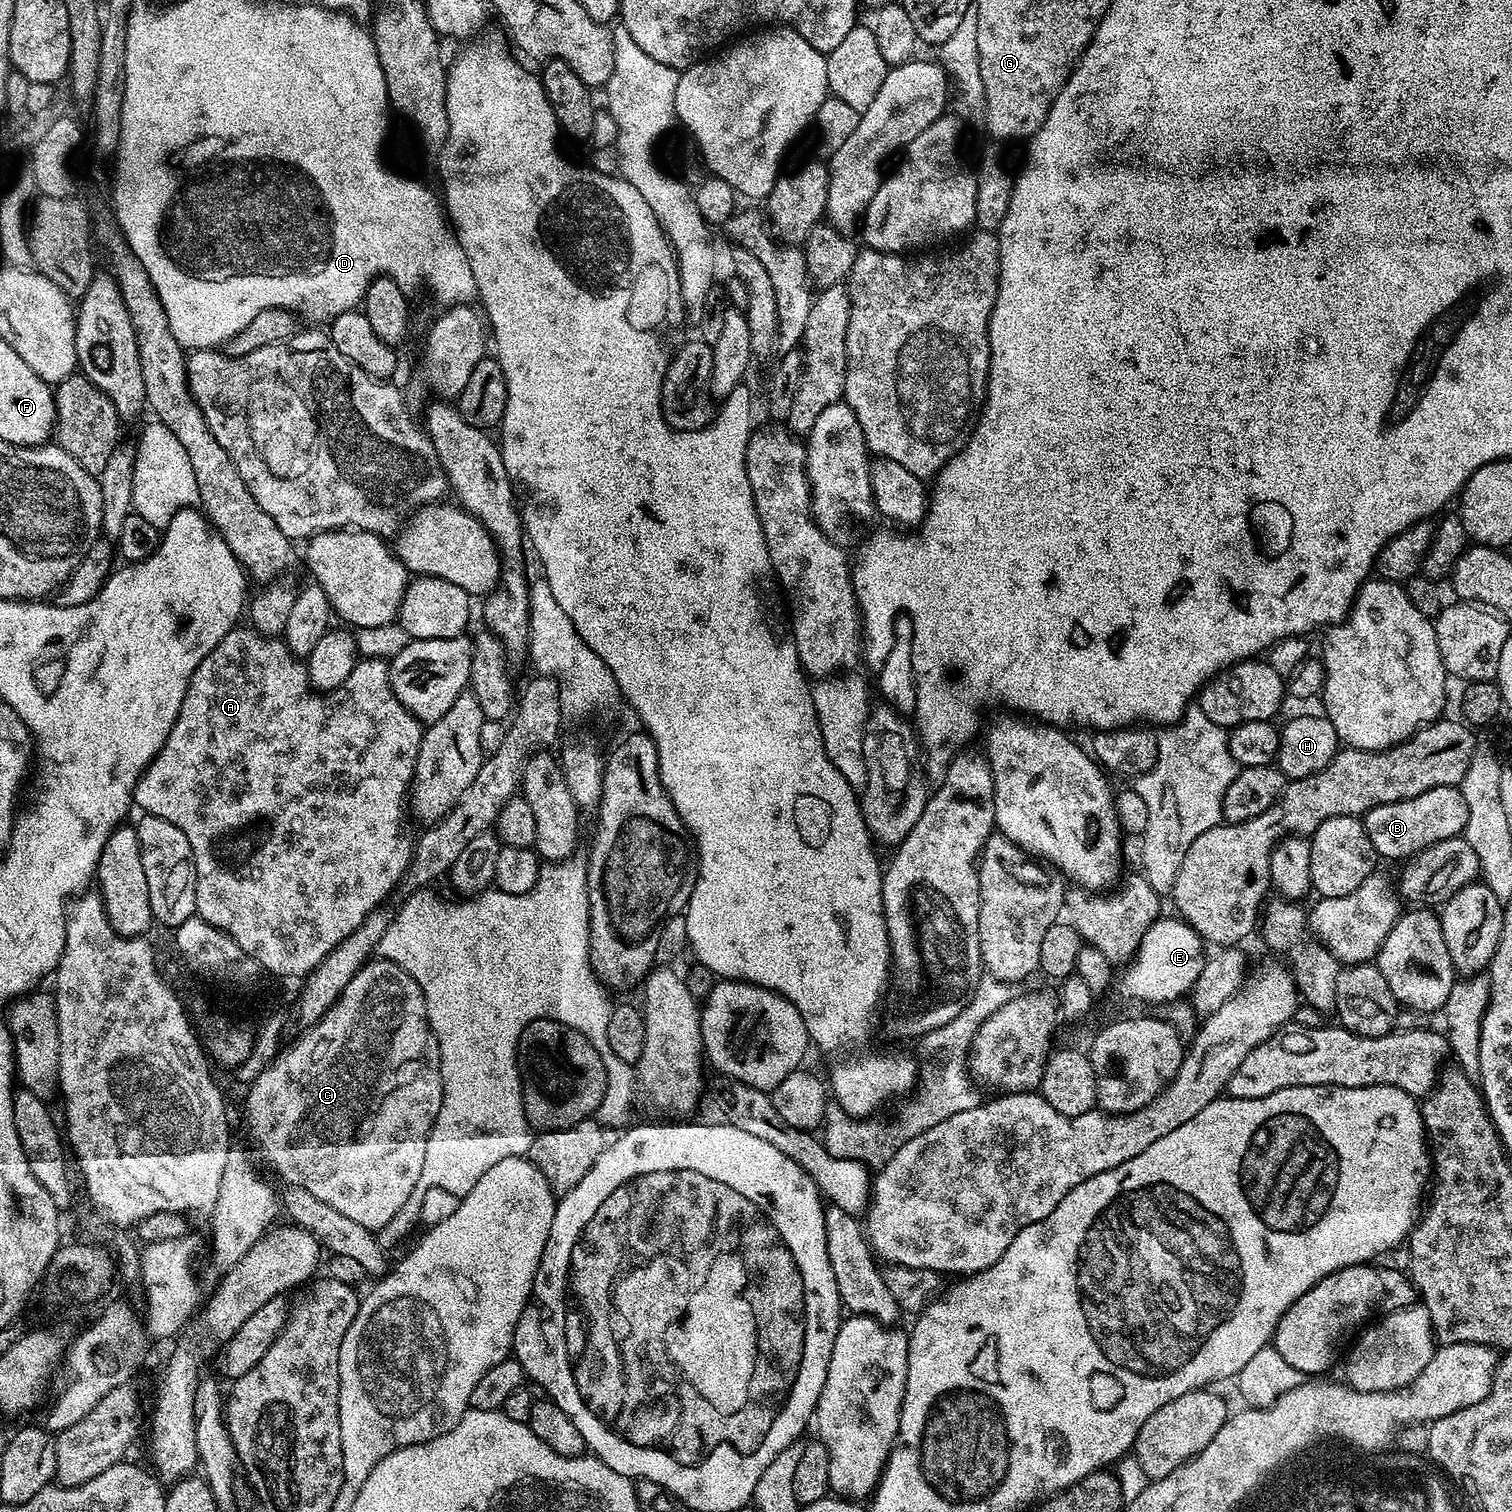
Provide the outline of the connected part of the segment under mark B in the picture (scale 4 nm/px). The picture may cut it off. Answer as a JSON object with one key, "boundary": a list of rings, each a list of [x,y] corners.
{"boundary":[[[1434,786],[1434,790],[1418,794],[1418,798],[1406,798],[1402,802],[1386,802],[1374,806],[1364,813],[1362,819],[1377,857],[1381,861],[1404,862],[1438,842],[1446,842],[1461,835],[1467,817],[1466,798],[1462,798],[1459,787]]]}

